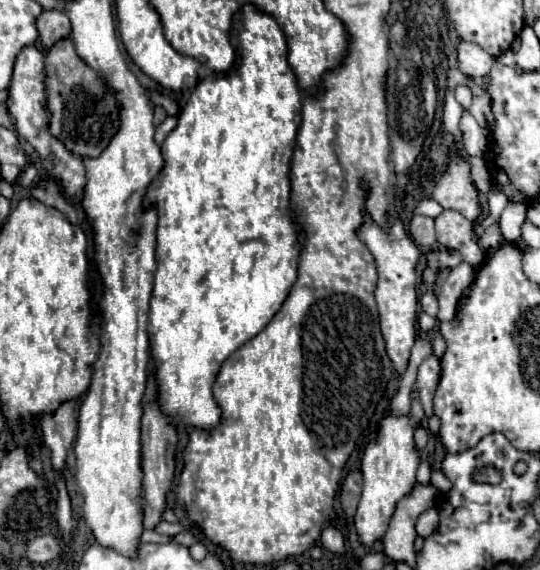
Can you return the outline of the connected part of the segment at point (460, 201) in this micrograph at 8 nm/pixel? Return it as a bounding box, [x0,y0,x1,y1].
[432,146,480,220]

